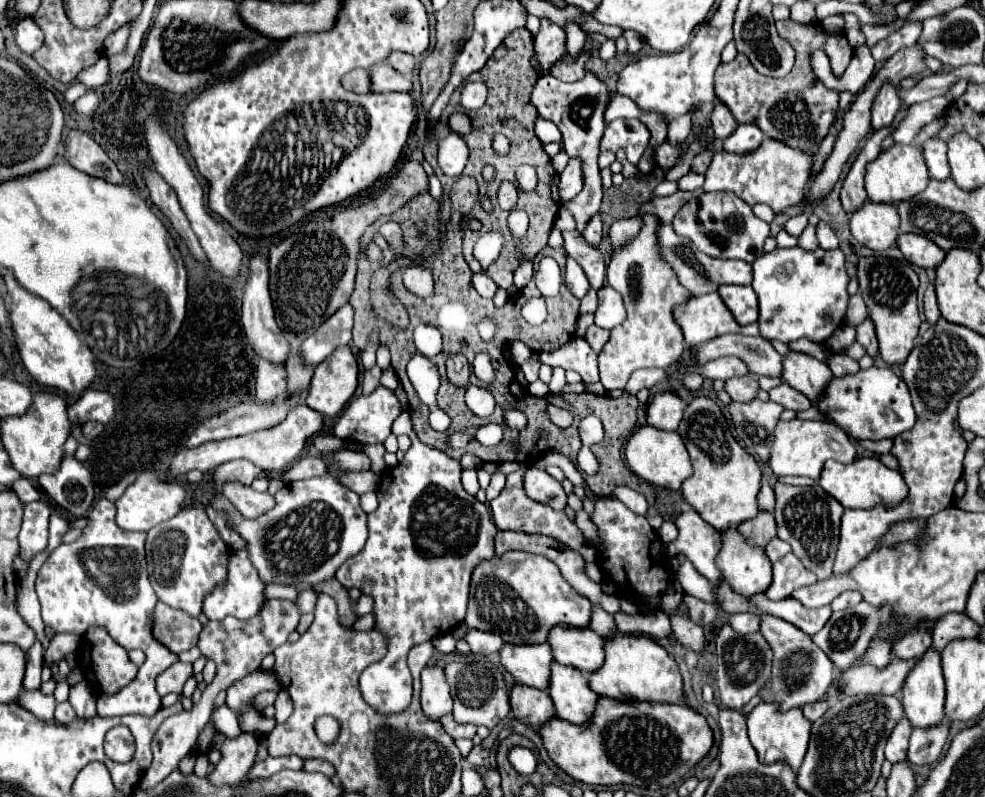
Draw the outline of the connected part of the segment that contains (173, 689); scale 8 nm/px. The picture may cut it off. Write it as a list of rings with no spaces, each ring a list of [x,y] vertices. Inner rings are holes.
[[[174,663],[172,667],[168,667],[164,673],[158,675],[156,679],[156,689],[158,693],[164,697],[168,693],[176,693],[180,695],[186,679],[190,677],[190,671],[192,671],[192,663]]]

